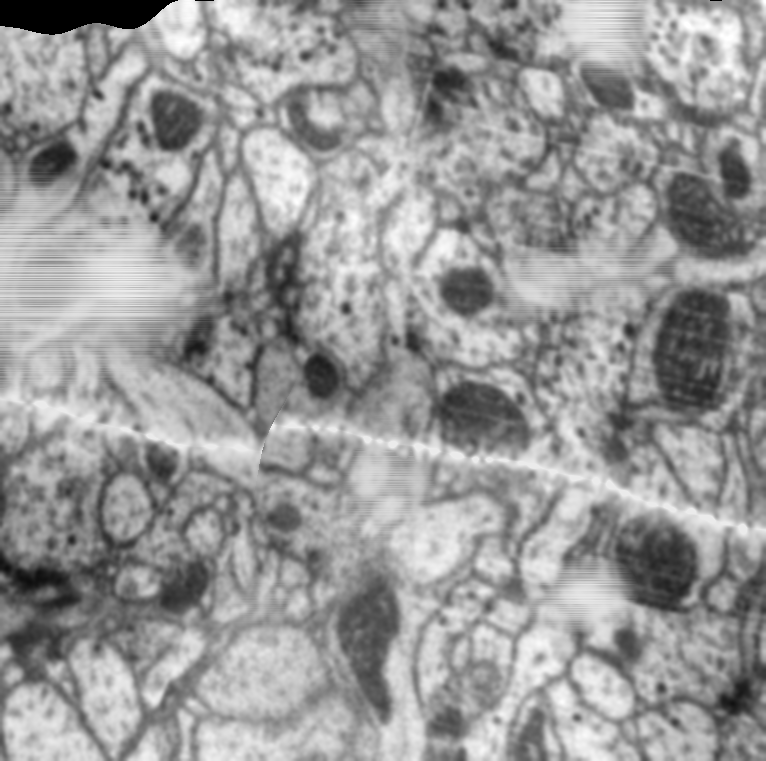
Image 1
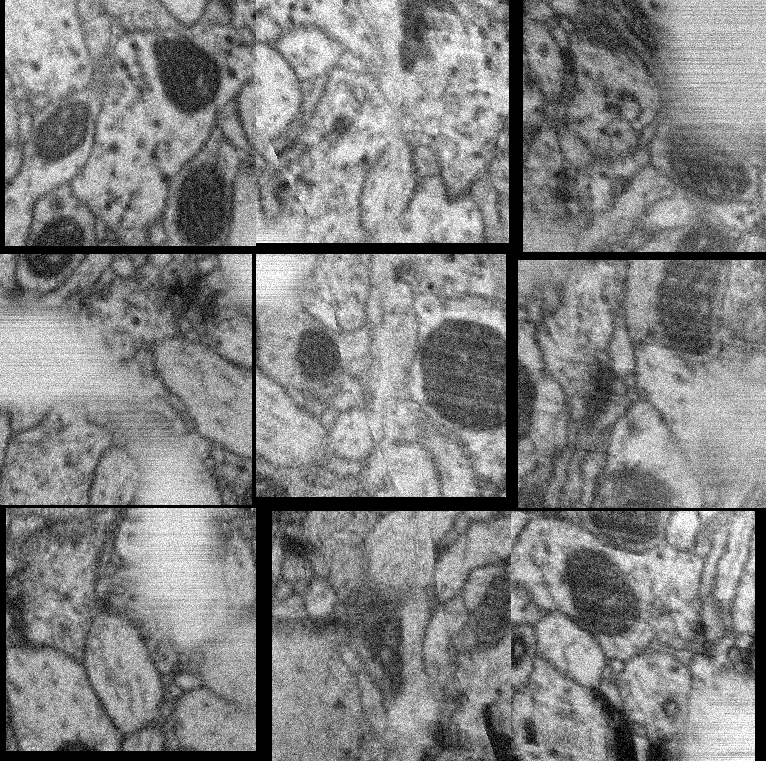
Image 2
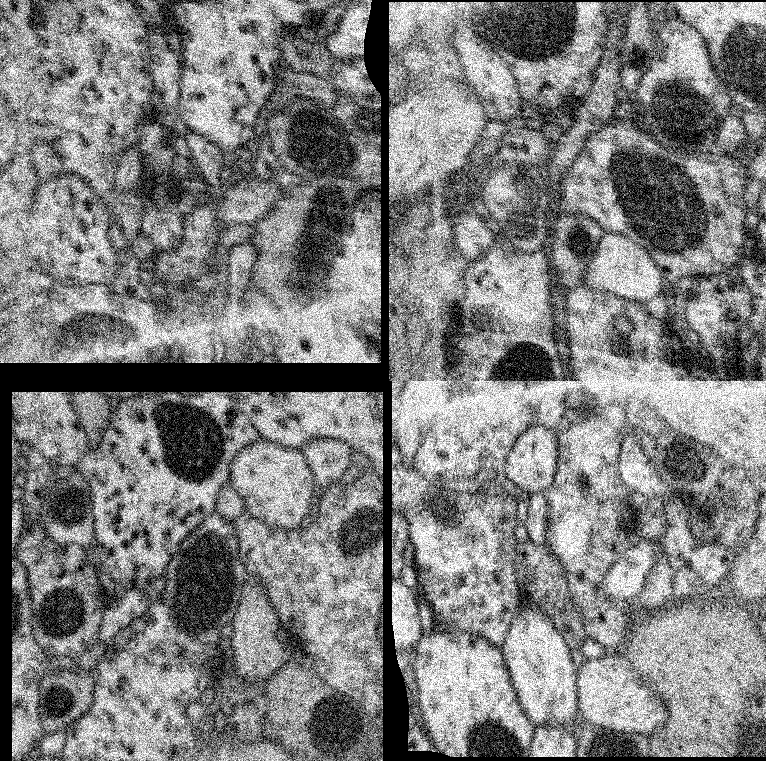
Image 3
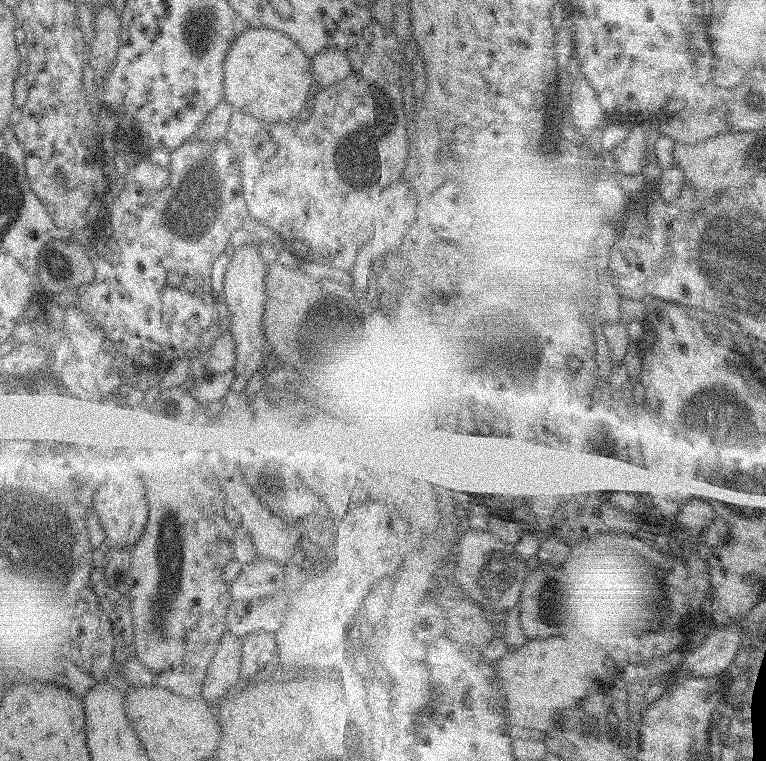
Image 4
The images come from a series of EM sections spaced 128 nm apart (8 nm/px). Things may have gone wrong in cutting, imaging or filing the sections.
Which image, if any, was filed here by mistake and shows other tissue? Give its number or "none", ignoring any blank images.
none

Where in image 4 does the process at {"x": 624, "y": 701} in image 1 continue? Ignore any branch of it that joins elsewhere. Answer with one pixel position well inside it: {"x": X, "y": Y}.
{"x": 546, "y": 676}

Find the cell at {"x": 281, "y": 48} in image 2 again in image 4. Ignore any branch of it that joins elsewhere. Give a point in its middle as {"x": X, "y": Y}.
{"x": 332, "y": 66}

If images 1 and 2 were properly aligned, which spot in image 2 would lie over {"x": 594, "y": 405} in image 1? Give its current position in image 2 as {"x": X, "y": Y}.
{"x": 595, "y": 358}

